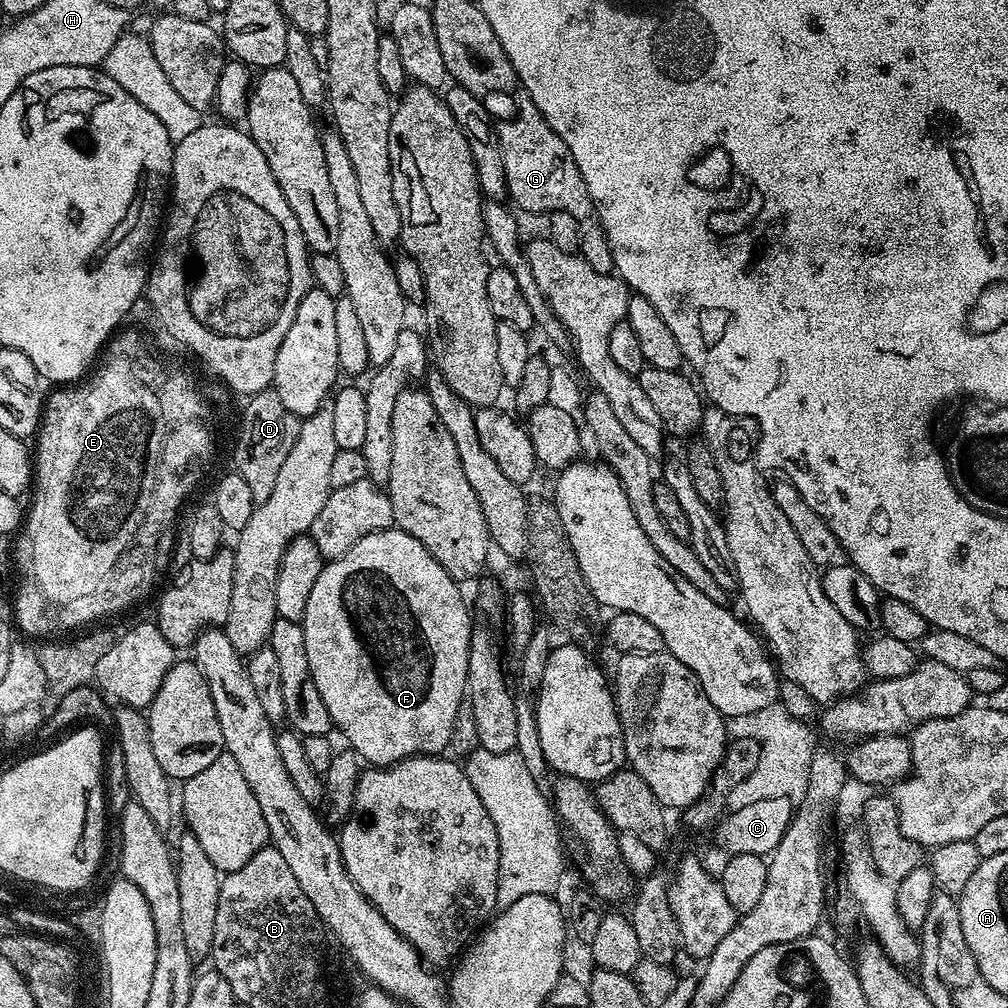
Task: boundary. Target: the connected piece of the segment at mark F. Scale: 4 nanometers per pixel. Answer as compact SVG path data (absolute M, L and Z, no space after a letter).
M395 526L384 528L381 532L366 534L346 554L337 560L329 560L324 565L322 574L318 574L318 582L314 582L314 590L310 590L310 599L306 602L306 614L303 618L306 634L306 659L310 661L310 674L314 674L314 686L318 686L318 694L322 694L322 702L326 702L326 710L330 710L335 731L345 736L347 747L351 748L361 761L372 766L396 764L399 760L408 760L411 756L439 756L452 743L454 718L461 704L466 700L468 687L468 647L472 644L474 623L468 617L468 604L460 593L461 585L410 534Z

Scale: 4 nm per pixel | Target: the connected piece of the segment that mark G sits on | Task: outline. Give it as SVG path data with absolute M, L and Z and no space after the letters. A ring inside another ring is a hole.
M520 90L515 96L516 117L498 128L498 143L506 170L507 199L513 200L524 212L565 212L574 214L576 220L587 221L587 216L591 217L594 212L590 190L586 190L586 182L566 142L554 134L550 122L542 118L528 92Z

